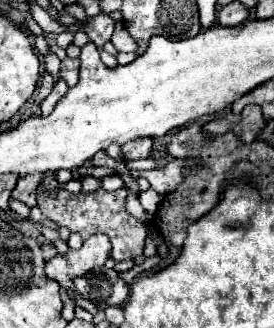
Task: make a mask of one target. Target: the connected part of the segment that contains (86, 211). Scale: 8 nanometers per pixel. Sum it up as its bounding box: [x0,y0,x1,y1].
[38,173,146,261]

